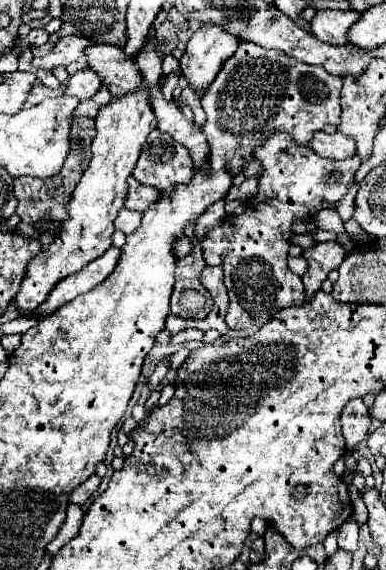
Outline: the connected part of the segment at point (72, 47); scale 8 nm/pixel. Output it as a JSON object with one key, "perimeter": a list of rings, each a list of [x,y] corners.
{"perimeter":[[[70,35],[70,37],[62,37],[60,43],[56,43],[54,51],[42,57],[34,57],[32,64],[36,67],[52,70],[54,67],[67,66],[72,61],[78,61],[84,55],[84,49],[94,45],[90,39],[86,37],[78,37],[78,35]]]}

